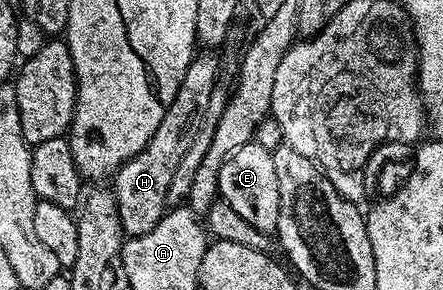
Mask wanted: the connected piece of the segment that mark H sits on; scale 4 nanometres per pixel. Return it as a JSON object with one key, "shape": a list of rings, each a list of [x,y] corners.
{"shape":[[[209,50],[194,55],[187,66],[187,74],[183,74],[183,82],[167,114],[163,114],[163,122],[159,122],[155,134],[151,134],[151,138],[139,150],[139,154],[135,154],[115,173],[117,209],[121,219],[121,231],[126,237],[141,236],[147,230],[151,230],[167,211],[165,203],[167,186],[171,186],[175,166],[179,166],[179,158],[187,154],[187,146],[191,146],[197,127],[201,124],[201,118],[211,102],[211,94],[219,84],[217,60],[213,56],[216,55]]]}

